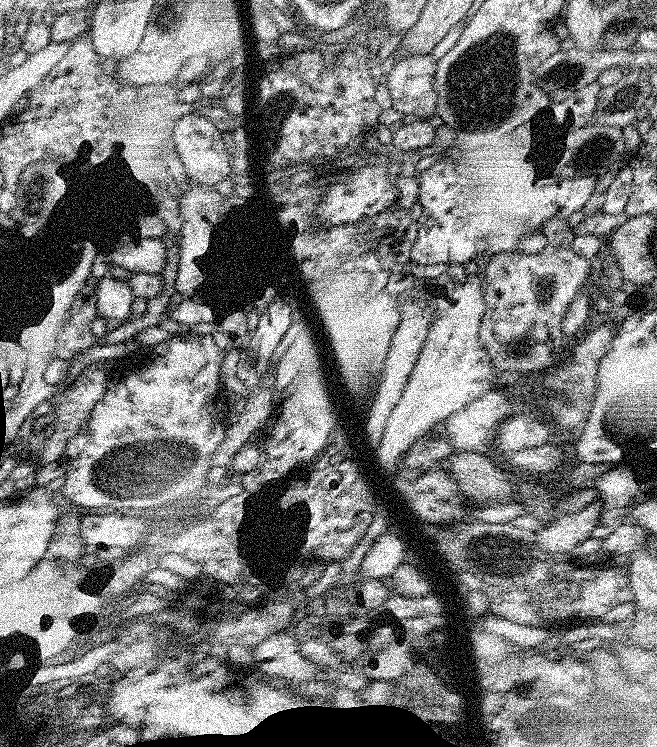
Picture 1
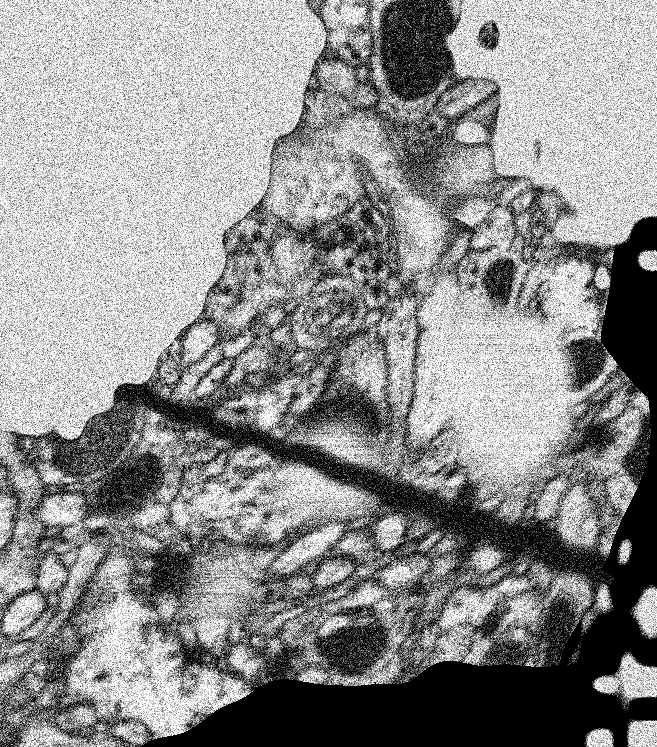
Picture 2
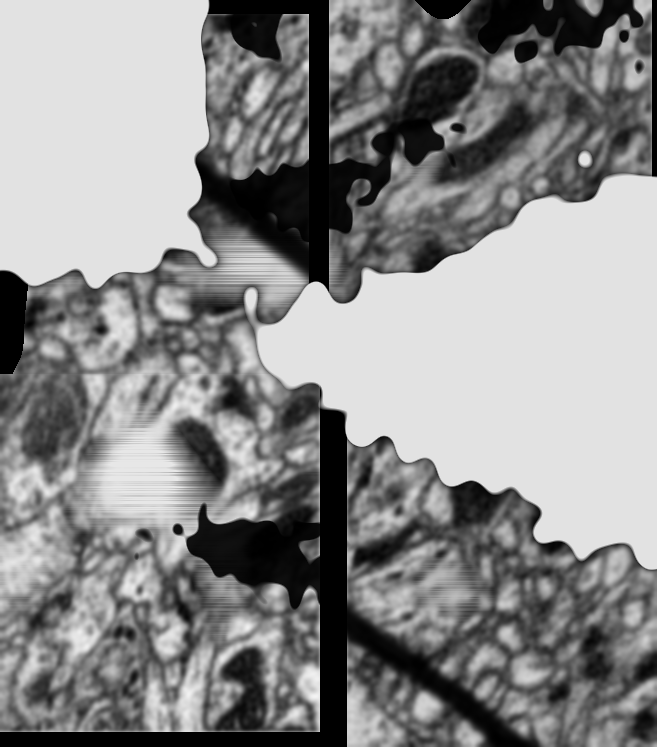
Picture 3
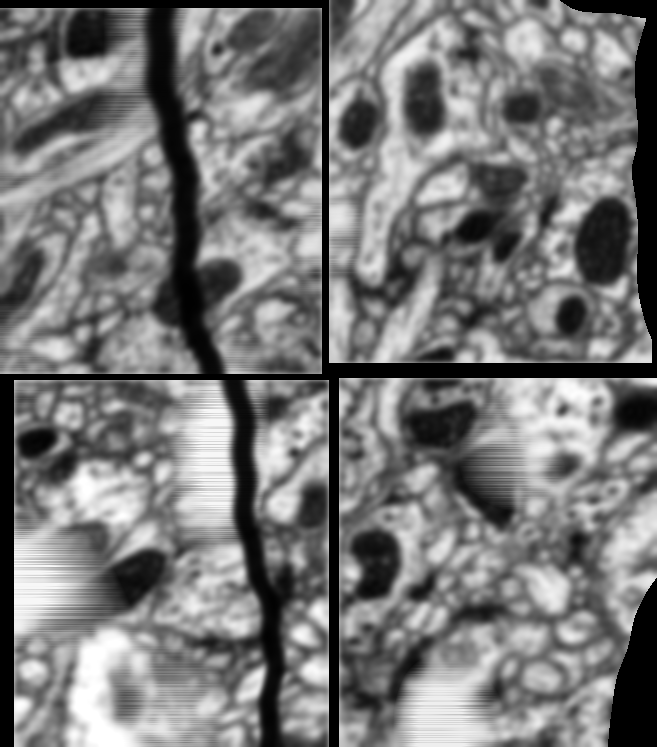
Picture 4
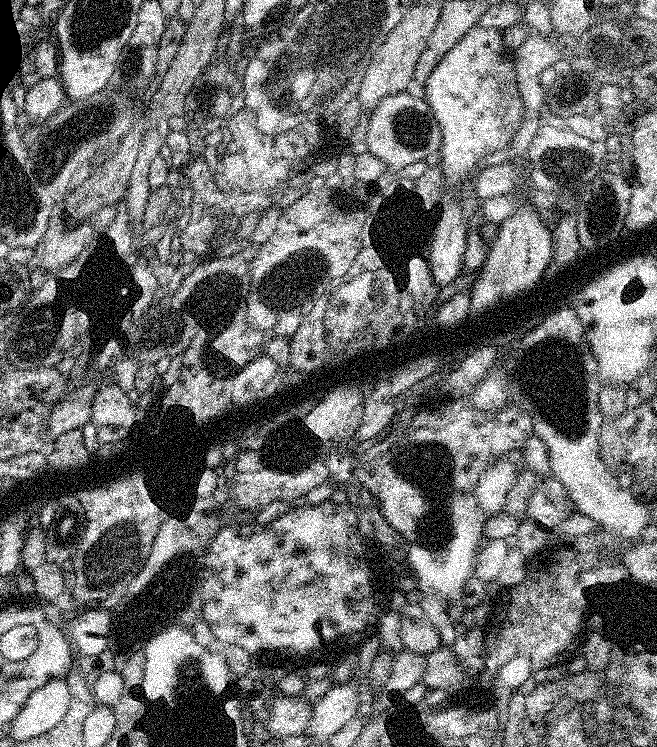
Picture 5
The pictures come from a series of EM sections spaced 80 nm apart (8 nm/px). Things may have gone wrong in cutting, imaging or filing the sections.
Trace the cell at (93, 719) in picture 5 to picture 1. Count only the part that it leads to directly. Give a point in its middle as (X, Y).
(55, 637)

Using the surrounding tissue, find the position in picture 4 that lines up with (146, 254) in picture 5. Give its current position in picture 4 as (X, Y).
(125, 228)

